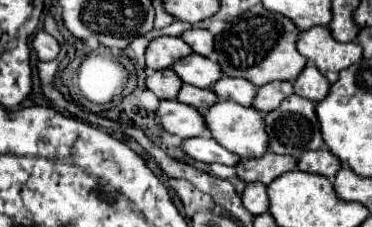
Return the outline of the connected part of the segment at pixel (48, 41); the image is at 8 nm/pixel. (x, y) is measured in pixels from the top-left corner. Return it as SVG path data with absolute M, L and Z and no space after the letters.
M39 30L39 32L35 34L35 38L33 38L33 48L35 48L37 58L39 58L41 62L53 60L53 58L57 58L57 54L59 54L59 42L57 42L51 34L47 34L45 30Z

